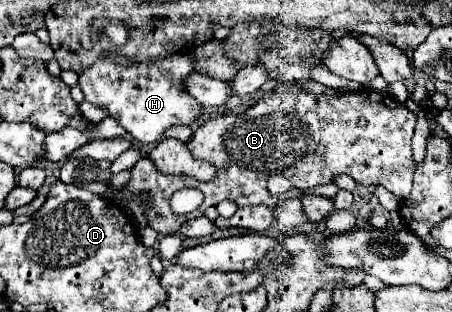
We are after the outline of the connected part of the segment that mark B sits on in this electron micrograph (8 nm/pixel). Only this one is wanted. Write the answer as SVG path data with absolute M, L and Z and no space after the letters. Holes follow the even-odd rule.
M281 83L273 93L261 97L253 107L249 107L241 115L221 115L217 119L207 119L191 137L189 151L193 157L199 157L203 161L209 161L219 167L219 177L209 183L199 183L191 177L167 177L153 171L151 159L139 159L135 167L131 169L131 179L121 191L121 201L133 201L141 193L149 193L151 199L145 203L145 215L149 221L149 227L153 227L157 233L177 233L183 225L183 215L175 215L169 207L169 199L175 191L183 187L195 187L203 191L205 201L201 207L197 207L193 213L187 215L187 219L203 215L203 211L211 205L221 203L223 199L235 201L239 207L247 205L267 205L273 207L275 197L267 189L267 179L273 173L283 173L287 179L293 181L293 193L297 189L313 189L317 185L331 183L337 175L349 175L359 185L383 185L393 195L407 199L411 193L411 181L413 181L413 167L415 161L411 157L411 139L415 131L415 113L409 111L403 103L395 101L389 93L381 95L375 91L361 91L361 93L347 93L341 97L331 95L315 95L307 93L305 89L297 87L297 83ZM359 117L367 121L367 127L359 127Z

